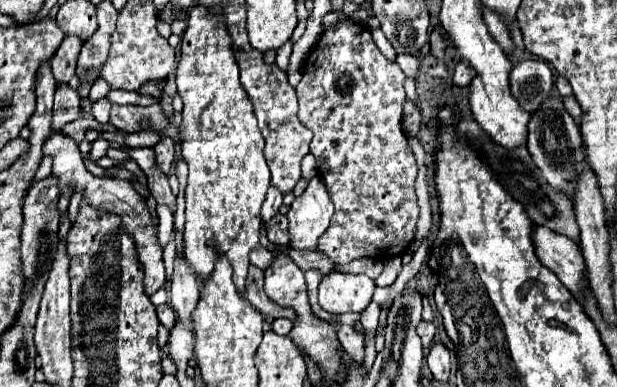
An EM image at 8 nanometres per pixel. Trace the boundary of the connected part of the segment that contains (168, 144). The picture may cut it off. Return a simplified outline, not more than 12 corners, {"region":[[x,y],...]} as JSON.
{"region":[[163,136],[155,146],[157,166],[165,174],[175,160],[175,142]]}

